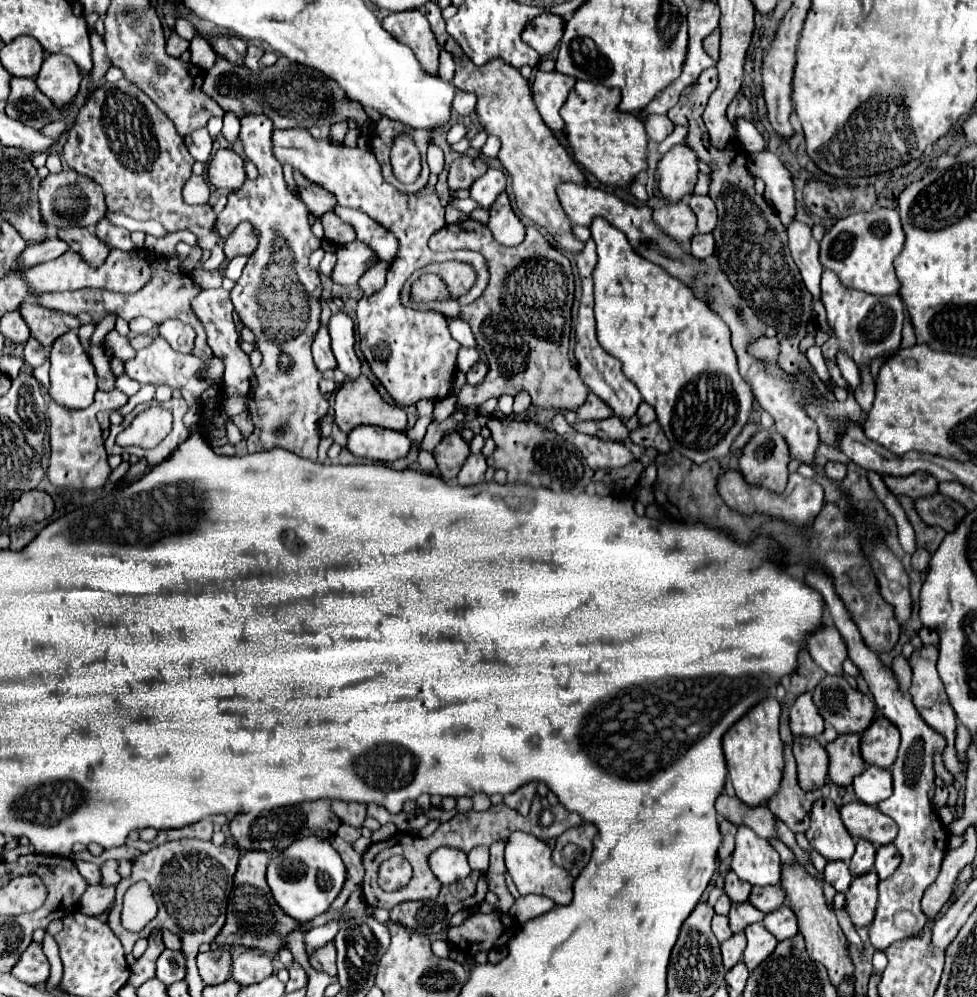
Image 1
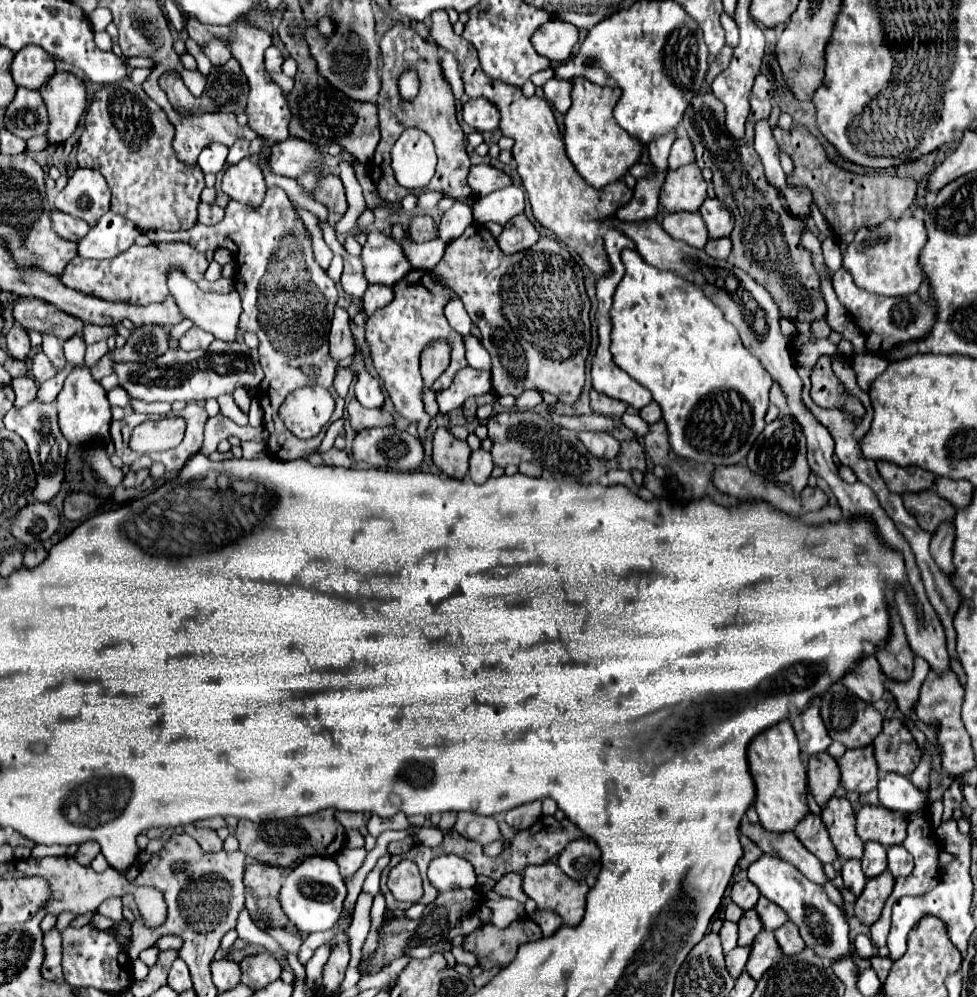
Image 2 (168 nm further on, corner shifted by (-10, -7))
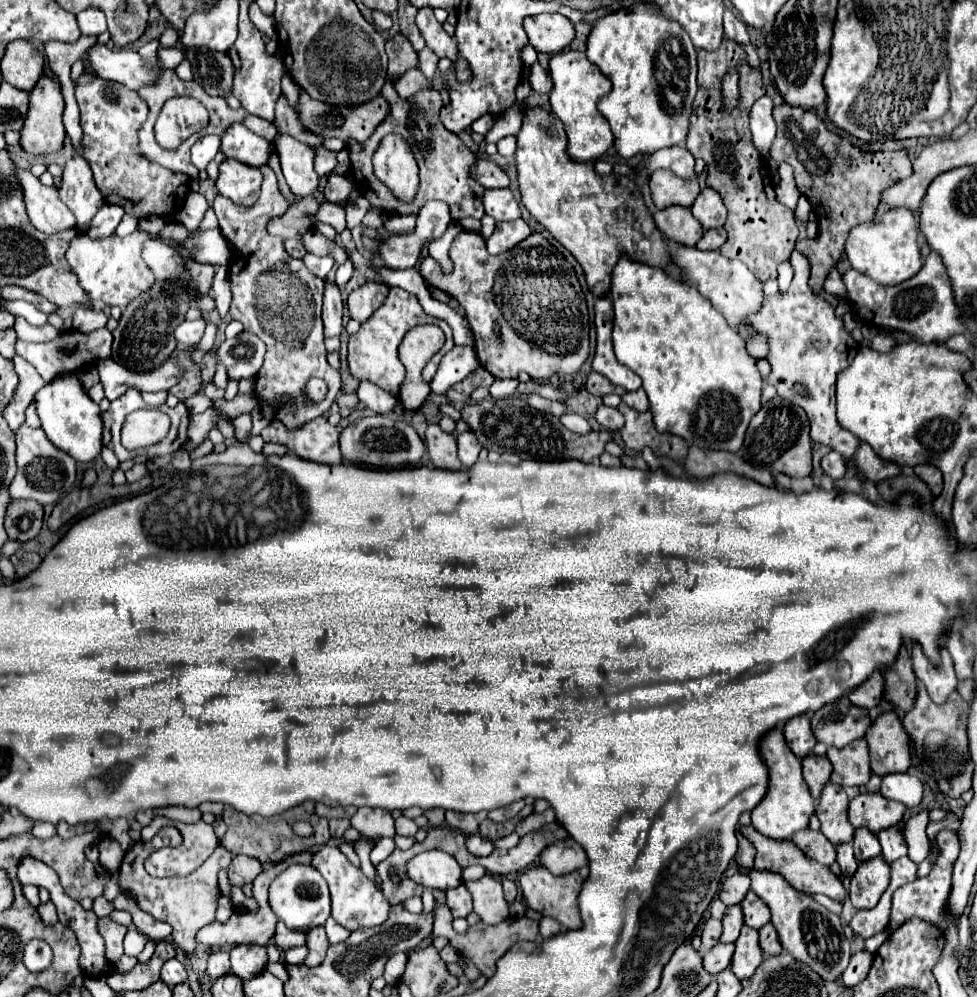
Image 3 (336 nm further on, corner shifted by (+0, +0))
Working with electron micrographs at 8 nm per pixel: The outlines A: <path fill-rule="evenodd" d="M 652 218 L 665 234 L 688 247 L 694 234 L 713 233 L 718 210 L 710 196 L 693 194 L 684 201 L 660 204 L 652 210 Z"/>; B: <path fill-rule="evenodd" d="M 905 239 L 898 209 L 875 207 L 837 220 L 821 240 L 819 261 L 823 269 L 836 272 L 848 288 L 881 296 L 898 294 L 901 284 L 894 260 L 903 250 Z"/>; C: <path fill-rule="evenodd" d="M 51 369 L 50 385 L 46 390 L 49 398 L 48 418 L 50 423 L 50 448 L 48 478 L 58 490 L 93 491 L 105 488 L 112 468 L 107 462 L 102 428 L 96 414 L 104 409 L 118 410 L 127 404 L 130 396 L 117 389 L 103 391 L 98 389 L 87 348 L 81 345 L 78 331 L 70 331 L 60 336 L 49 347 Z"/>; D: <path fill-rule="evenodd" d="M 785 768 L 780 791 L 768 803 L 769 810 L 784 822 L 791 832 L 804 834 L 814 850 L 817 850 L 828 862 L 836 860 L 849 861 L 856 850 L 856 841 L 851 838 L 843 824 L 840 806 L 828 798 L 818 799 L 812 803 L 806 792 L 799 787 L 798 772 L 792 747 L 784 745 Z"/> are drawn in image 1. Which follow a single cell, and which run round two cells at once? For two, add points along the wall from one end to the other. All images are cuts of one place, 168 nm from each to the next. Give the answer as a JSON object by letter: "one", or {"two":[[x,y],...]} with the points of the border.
{"A":{"two":[[687,200],[690,210],[696,219],[696,232]]},"B":"one","C":{"two":[[97,388],[93,401],[84,408],[68,409],[51,399],[49,400]]},"D":{"two":[[813,803],[809,814],[809,827],[805,834]]}}

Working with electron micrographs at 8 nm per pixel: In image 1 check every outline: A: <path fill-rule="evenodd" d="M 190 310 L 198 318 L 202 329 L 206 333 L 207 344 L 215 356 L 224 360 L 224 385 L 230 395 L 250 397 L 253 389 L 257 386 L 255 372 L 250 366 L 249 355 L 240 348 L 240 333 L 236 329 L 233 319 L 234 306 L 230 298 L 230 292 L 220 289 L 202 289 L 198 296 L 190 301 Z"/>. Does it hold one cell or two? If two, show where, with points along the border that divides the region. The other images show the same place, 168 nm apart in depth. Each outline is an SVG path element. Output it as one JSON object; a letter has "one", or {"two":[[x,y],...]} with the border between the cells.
{"A":"one"}

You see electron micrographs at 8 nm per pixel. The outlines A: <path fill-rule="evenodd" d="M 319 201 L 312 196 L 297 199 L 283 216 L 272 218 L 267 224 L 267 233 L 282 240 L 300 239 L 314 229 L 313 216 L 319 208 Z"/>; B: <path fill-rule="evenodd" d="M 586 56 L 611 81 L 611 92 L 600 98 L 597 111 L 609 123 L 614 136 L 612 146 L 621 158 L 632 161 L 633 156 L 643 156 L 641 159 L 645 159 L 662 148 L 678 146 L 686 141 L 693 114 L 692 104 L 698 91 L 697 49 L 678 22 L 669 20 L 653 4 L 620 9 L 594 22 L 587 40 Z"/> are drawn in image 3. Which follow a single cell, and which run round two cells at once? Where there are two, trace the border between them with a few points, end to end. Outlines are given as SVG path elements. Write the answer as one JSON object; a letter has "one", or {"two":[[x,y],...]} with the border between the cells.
{"A":"one","B":"one"}

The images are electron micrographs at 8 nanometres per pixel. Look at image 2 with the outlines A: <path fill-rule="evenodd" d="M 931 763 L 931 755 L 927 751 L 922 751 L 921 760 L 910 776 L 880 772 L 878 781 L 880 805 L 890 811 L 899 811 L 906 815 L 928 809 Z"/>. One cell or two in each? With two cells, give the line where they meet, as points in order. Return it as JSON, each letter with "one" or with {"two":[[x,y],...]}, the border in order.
{"A":{"two":[[909,776],[908,779],[926,796]]}}

